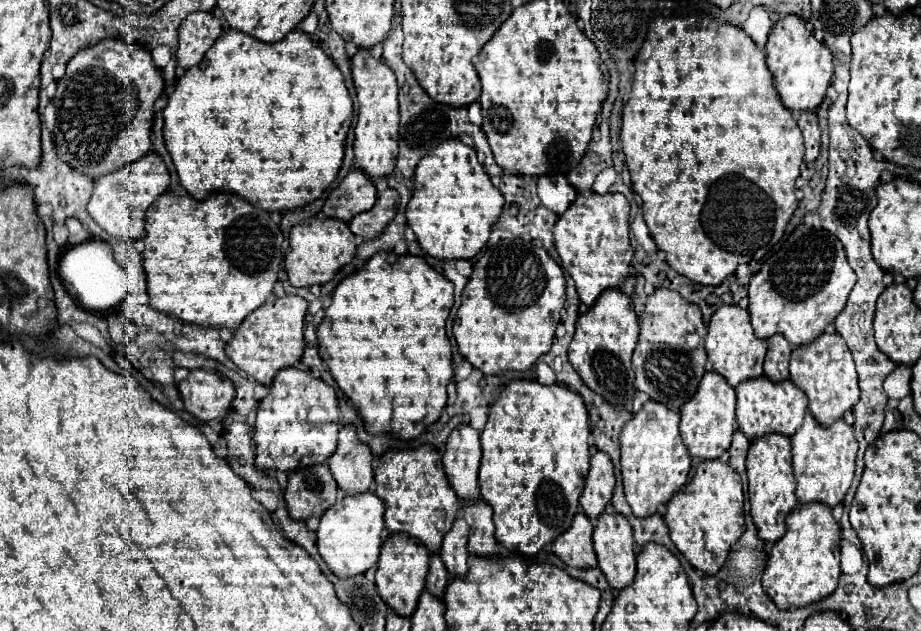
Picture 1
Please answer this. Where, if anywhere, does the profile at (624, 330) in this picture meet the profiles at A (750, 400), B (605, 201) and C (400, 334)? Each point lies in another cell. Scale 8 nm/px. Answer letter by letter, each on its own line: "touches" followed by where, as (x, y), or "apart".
A: apart
B: touches (601, 292)
C: apart

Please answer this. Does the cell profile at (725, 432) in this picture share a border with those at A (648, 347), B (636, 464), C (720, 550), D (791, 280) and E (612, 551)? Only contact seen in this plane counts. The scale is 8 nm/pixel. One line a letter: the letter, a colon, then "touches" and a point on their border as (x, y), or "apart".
A: touches (694, 393)
B: touches (682, 439)
C: touches (707, 459)
D: apart
E: apart

